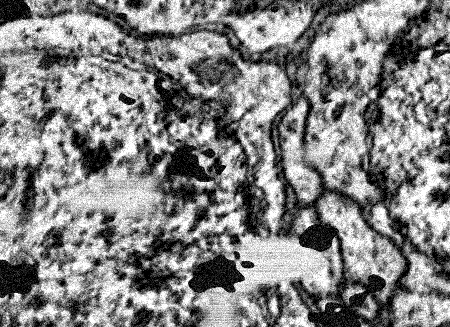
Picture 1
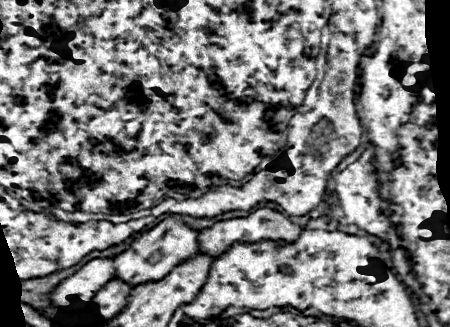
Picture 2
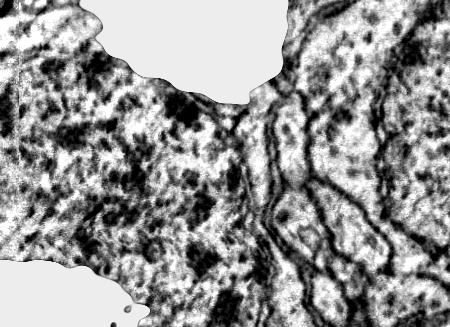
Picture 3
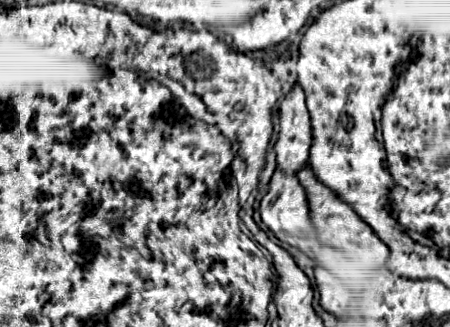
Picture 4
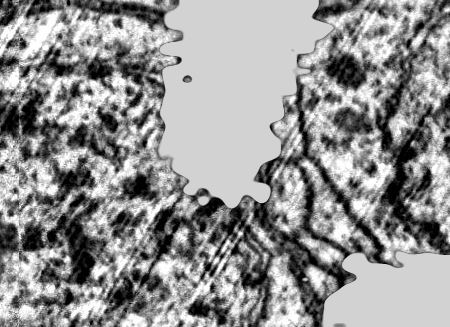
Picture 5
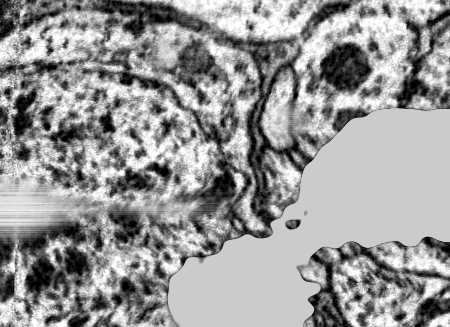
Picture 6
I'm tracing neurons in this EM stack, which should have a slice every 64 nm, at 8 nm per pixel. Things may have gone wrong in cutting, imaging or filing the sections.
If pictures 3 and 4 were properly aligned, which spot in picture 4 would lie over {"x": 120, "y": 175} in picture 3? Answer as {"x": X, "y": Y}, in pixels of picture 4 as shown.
{"x": 119, "y": 177}

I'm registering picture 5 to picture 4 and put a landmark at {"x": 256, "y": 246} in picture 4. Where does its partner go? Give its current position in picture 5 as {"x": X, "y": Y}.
{"x": 256, "y": 245}

